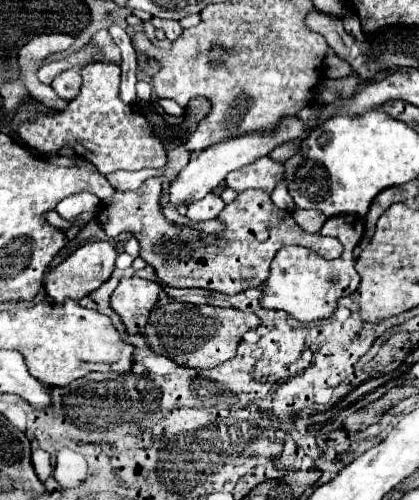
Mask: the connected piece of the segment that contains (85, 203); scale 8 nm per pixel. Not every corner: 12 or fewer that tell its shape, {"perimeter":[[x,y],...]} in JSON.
{"perimeter":[[81,192],[61,200],[55,212],[71,220],[81,212],[95,211],[100,199]]}

